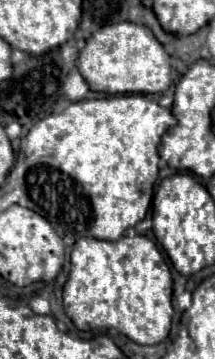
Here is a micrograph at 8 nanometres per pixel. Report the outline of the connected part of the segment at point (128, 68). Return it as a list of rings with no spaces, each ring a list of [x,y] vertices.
[[[134,22],[108,24],[92,34],[80,52],[78,70],[90,90],[106,94],[156,94],[168,90],[172,84],[170,56],[164,46],[154,38],[150,28]]]

